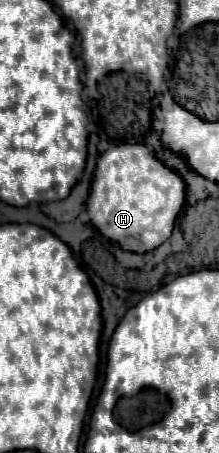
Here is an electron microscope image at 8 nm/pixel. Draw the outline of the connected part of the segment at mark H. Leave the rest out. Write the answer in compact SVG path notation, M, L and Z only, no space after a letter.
M118 144L106 150L96 166L88 198L90 222L130 252L150 252L174 230L186 198L186 182L154 156L144 144Z

